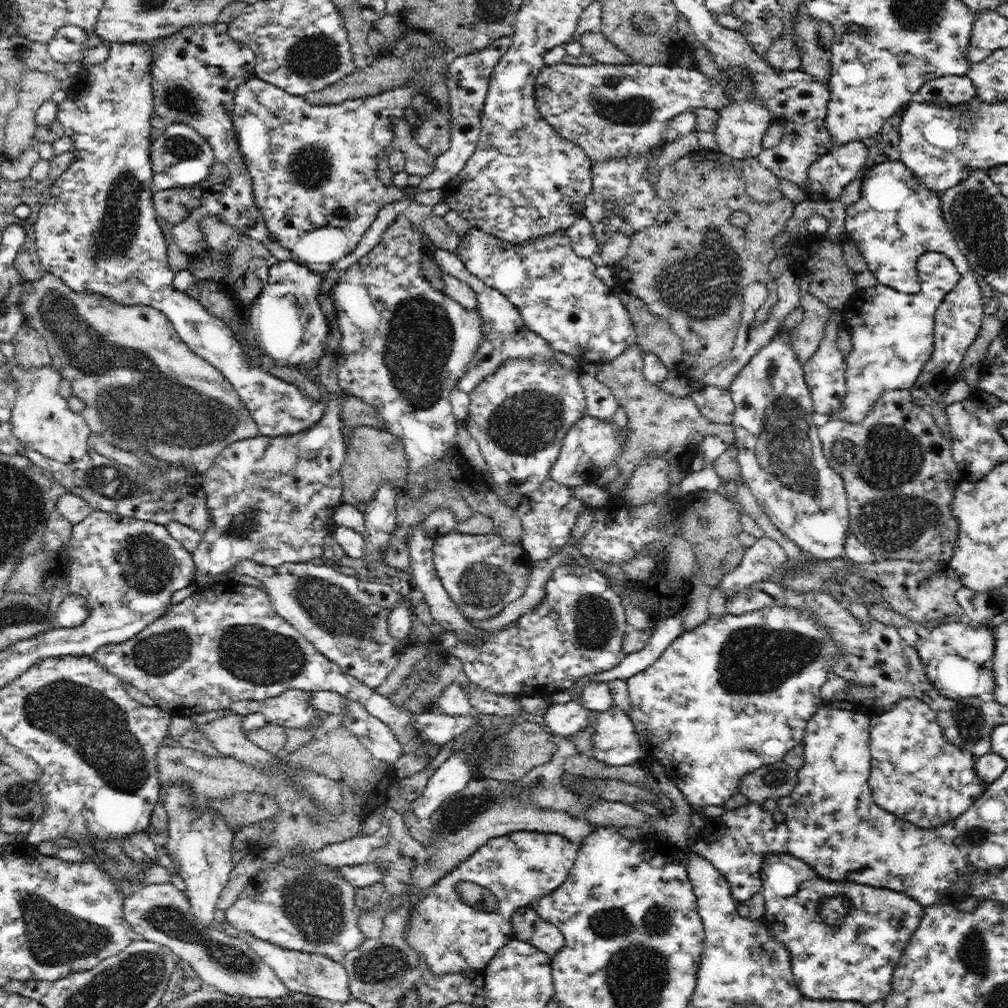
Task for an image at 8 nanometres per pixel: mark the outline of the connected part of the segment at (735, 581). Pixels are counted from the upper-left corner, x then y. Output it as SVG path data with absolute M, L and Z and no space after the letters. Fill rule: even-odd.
M768 537L759 538L753 546L745 548L744 556L740 564L734 568L731 572L728 572L720 582L723 592L726 594L726 598L729 599L737 592L743 591L745 588L752 588L756 582L768 581L775 572L776 568L780 568L783 562L786 562L788 556L786 551L780 546L780 543L772 540Z

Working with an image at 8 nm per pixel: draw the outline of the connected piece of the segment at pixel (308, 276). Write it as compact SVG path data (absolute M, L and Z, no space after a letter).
M272 261L268 282L261 294L250 304L250 333L258 345L278 366L307 366L317 364L327 352L328 321L320 307L320 289L324 272L312 272L307 266L294 262Z

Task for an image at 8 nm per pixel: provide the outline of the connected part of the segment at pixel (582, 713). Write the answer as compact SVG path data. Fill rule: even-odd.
M568 701L564 704L550 704L543 716L544 724L558 738L569 738L584 730L587 726L588 712L578 701Z

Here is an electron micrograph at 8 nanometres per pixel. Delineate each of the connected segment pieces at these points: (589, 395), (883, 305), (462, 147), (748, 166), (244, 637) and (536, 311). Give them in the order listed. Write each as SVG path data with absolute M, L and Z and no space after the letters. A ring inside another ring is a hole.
M583 373L581 376L582 386L585 389L587 402L586 414L594 418L612 421L619 404L612 391L604 383L596 381L593 374Z
M930 251L917 260L921 288L917 294L898 293L890 286L878 283L874 287L856 290L847 300L843 328L852 337L853 349L846 356L846 396L840 410L830 418L859 423L866 418L885 390L911 388L934 350L935 314L946 294L958 284L960 273L950 257Z
M502 36L492 41L486 48L456 57L449 63L446 84L449 88L449 108L452 115L450 122L450 146L448 150L436 157L434 171L423 176L416 191L442 189L447 181L458 174L478 146L481 133L481 114L486 101L488 86L493 68L500 57L509 49L510 38Z
M758 157L743 158L741 168L746 191L754 200L766 204L775 203L783 197L778 177L769 168L762 166Z
M232 579L198 586L190 597L171 604L158 620L148 624L134 638L120 644L100 646L94 652L94 658L123 682L148 694L156 701L156 705L171 713L172 717L192 717L210 710L220 712L238 700L258 700L261 703L266 698L274 698L290 688L312 693L331 690L364 705L372 716L385 722L403 746L403 752L414 752L418 756L429 756L433 759L441 747L424 741L422 735L416 733L415 715L408 708L404 708L404 705L394 705L388 697L344 672L334 661L318 652L312 643L272 608L266 591L256 586L235 583Z
M471 228L461 237L455 253L474 276L486 286L499 290L518 309L527 328L545 339L553 350L574 357L578 365L608 363L637 342L634 324L624 304L610 286L595 275L596 265L592 258L582 258L574 252L566 230L556 230L552 234L514 244L479 228Z

